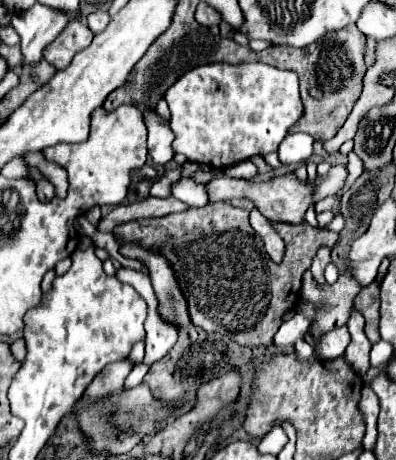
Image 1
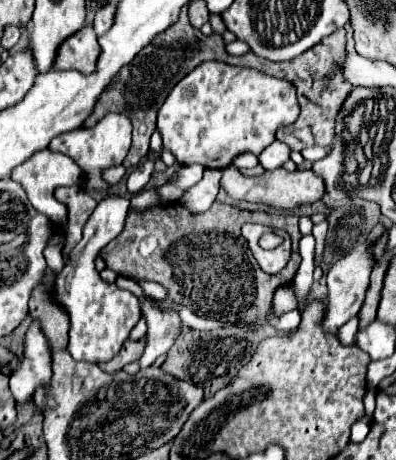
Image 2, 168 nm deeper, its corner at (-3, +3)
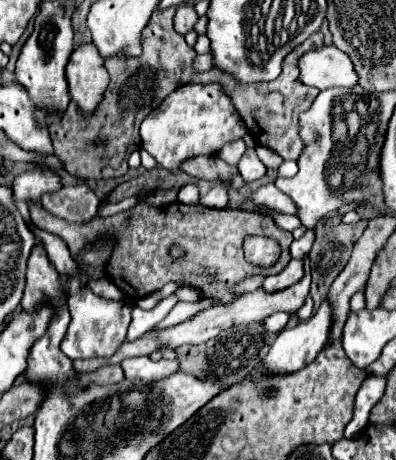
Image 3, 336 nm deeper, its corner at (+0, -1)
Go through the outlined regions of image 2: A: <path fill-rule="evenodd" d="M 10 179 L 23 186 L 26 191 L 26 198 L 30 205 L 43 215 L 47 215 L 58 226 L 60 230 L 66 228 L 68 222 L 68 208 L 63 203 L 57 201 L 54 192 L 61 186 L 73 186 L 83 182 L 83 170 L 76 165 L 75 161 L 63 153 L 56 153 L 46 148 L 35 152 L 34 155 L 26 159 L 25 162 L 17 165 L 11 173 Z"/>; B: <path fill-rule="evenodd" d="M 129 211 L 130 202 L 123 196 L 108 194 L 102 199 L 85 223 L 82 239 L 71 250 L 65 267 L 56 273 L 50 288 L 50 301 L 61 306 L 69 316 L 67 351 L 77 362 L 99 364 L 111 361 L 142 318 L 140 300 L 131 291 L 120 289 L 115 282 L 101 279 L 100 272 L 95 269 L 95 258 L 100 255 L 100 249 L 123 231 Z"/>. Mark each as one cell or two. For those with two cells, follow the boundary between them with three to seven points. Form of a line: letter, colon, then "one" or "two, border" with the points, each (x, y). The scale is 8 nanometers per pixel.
A: one
B: one

